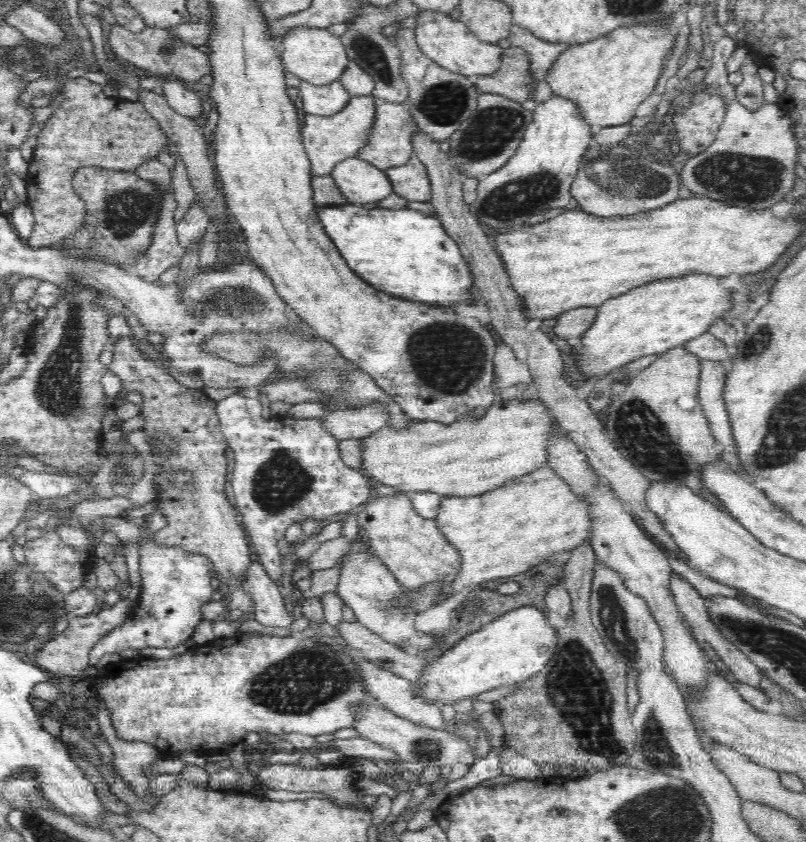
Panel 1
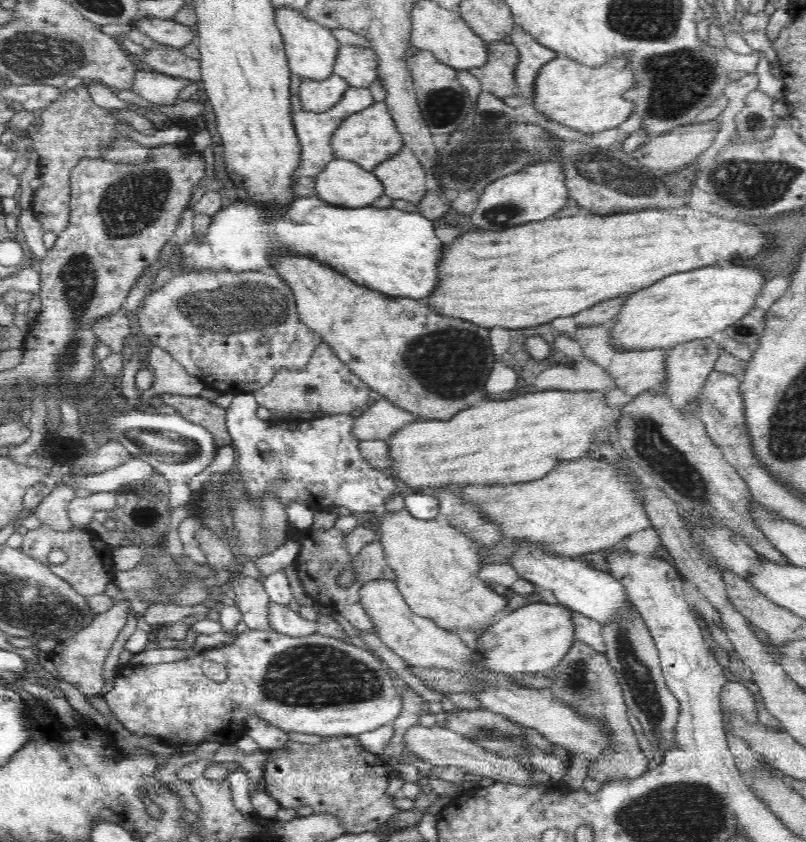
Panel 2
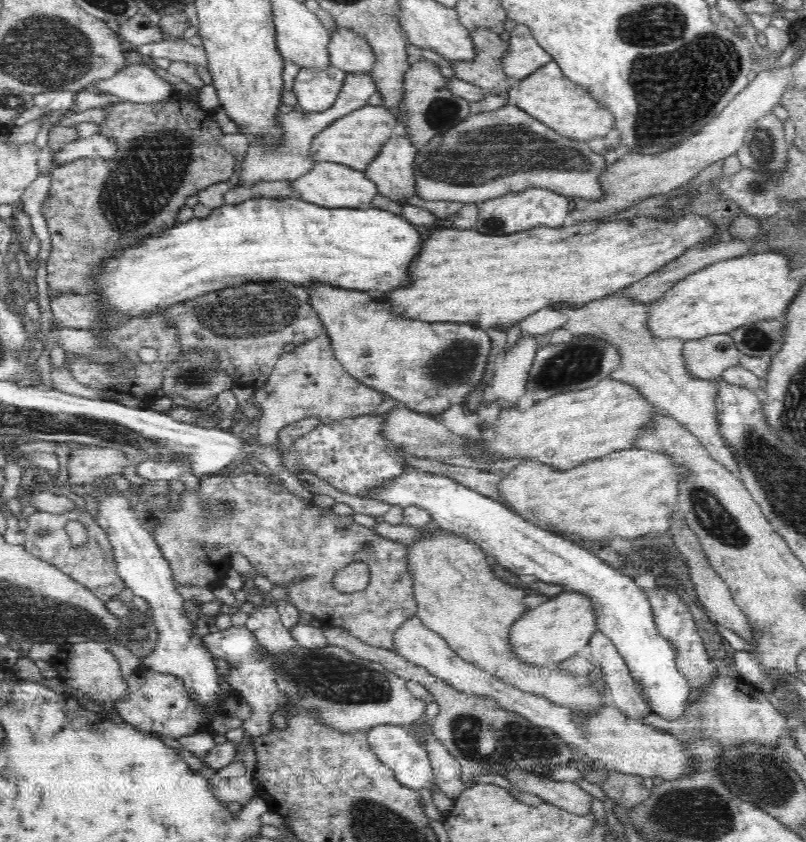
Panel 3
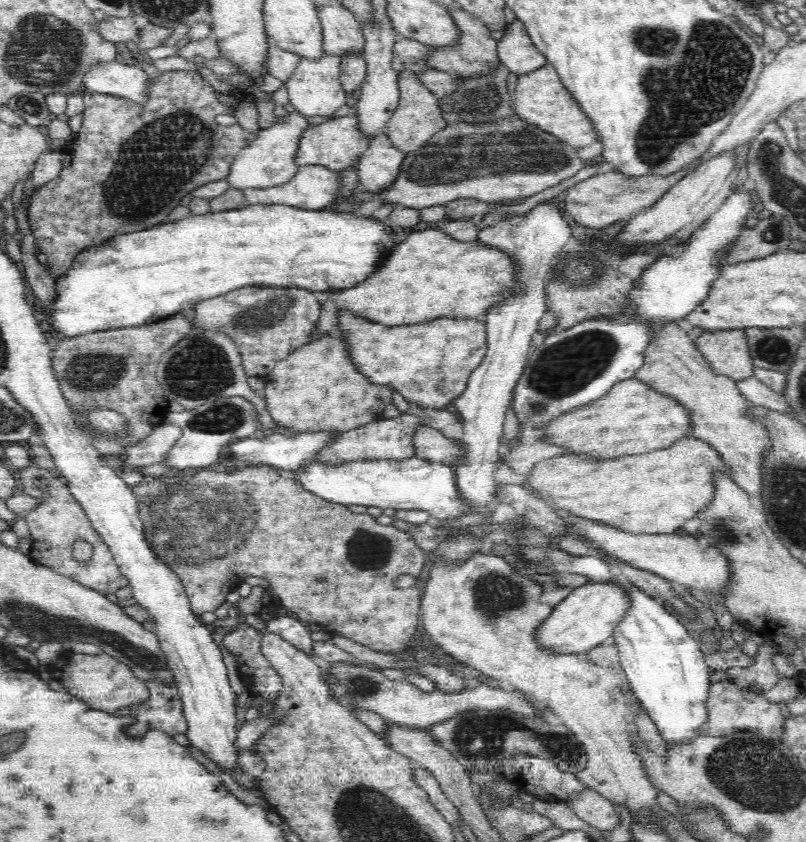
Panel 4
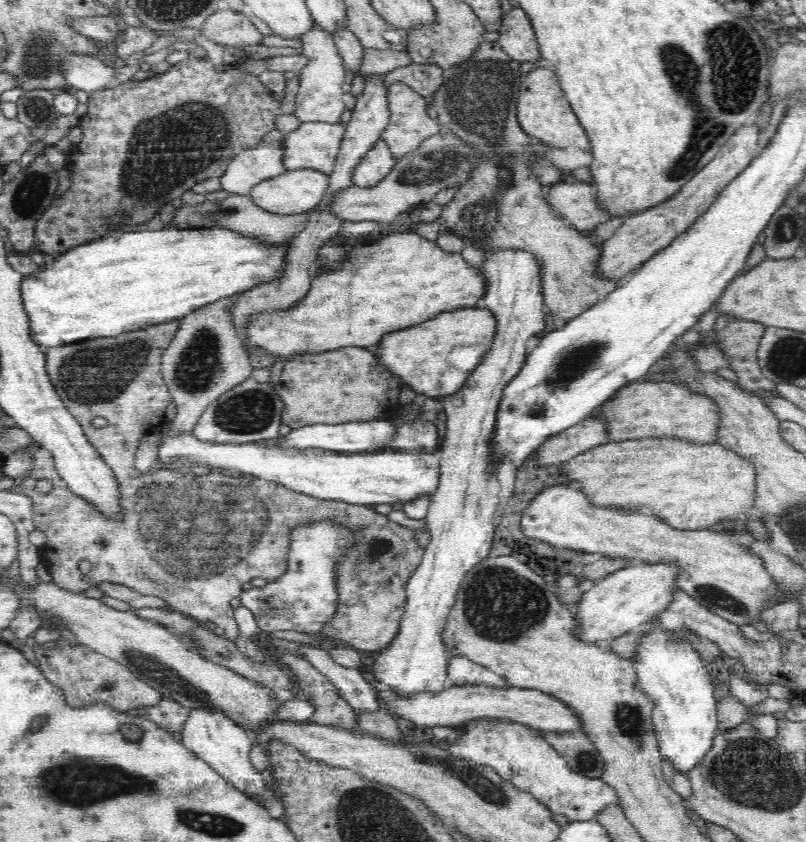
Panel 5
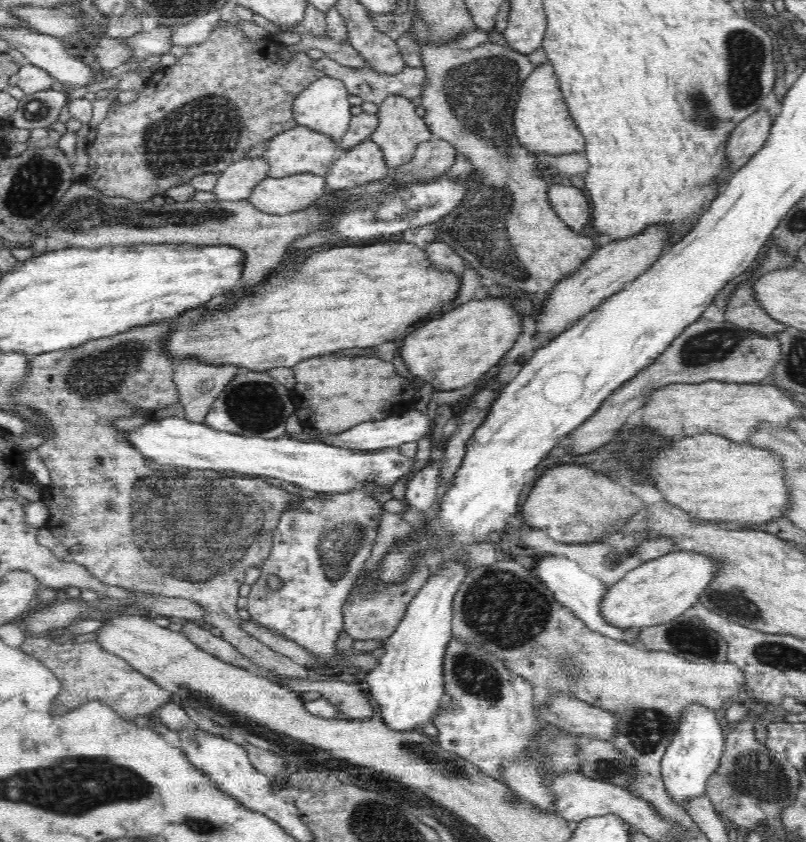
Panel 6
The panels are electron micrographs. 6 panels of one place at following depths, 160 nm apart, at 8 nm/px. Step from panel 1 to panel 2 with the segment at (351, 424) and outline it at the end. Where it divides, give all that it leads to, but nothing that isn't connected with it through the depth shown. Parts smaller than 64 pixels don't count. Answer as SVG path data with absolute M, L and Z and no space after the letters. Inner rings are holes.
M375 396L372 404L356 418L354 428L350 429L350 432L356 435L358 440L386 441L394 436L396 430L419 419L422 418L394 406L388 399Z

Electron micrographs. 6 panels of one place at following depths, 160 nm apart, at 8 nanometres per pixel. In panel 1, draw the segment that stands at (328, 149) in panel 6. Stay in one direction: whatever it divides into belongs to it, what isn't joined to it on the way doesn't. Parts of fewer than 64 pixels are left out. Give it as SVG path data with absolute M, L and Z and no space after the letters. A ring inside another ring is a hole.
M375 98L375 110L377 122L373 134L368 140L368 146L362 148L358 152L358 156L383 171L406 164L414 154L413 139L421 132L418 129L417 122L414 122L412 115L410 115L408 103L388 102L382 98Z

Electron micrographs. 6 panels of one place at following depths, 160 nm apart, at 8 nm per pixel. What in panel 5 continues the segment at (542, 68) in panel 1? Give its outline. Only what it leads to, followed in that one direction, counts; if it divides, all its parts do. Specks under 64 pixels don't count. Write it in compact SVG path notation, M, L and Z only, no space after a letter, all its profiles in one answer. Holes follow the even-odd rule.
M520 6L514 7L508 13L497 43L510 59L520 64L534 62L537 65L542 60L537 36L534 34L530 19Z

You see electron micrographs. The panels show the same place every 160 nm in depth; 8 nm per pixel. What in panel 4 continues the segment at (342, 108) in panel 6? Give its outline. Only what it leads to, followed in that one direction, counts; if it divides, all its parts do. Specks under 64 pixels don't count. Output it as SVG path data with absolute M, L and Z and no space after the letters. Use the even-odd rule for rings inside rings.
M325 54L318 60L302 59L296 68L296 72L285 82L288 88L290 104L295 112L304 117L333 115L338 108L344 106L345 95L341 84L341 64L339 56Z

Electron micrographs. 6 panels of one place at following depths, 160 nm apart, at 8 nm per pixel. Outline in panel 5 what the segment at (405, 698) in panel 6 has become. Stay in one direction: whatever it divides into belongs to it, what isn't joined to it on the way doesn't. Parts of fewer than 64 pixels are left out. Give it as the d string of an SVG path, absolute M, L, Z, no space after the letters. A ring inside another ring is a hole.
M513 247L500 249L504 249L504 252L498 252L498 254L486 258L486 270L484 270L486 272L484 306L496 316L495 322L498 322L495 324L496 334L491 340L491 348L479 361L478 366L472 370L469 379L466 380L460 391L444 398L438 398L438 402L442 402L446 413L446 435L441 444L440 484L436 494L432 496L425 518L427 530L432 534L432 540L425 548L422 563L414 575L410 576L410 580L405 586L408 602L401 620L400 632L388 647L380 650L380 655L369 668L376 681L390 686L398 693L438 693L450 685L447 668L448 659L452 656L447 654L439 634L443 629L447 613L455 604L455 597L458 595L462 580L465 580L465 576L475 565L489 557L497 526L493 522L498 506L498 492L500 492L500 482L496 474L500 463L498 463L498 457L494 451L497 408L500 406L506 384L524 366L531 344L534 342L534 334L545 329L546 309L541 283L542 260L540 255L530 252L528 249Z

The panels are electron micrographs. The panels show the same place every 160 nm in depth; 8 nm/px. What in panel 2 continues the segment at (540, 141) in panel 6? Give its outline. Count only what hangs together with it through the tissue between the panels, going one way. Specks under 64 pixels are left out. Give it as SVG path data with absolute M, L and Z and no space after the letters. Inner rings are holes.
M616 54L602 66L586 66L569 57L558 56L540 70L531 104L546 119L584 134L618 128L628 120L635 107L633 101L625 96L639 84L633 66L626 62L633 60L632 54Z

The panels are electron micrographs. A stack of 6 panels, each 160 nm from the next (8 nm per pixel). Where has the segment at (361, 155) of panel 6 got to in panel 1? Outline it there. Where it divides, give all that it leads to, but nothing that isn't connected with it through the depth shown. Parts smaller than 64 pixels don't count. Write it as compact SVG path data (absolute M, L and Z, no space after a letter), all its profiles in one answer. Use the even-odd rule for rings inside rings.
M415 154L408 159L406 164L389 168L386 173L393 182L394 194L404 198L407 202L430 202L432 200L432 182L428 171L423 161Z

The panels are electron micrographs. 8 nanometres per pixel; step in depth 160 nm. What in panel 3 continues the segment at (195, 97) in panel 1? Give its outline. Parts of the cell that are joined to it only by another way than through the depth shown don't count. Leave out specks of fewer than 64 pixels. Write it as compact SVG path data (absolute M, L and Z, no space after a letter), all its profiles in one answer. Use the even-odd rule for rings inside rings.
M133 59L130 65L122 68L112 79L102 80L98 83L92 83L94 88L102 92L102 95L113 95L120 97L124 101L131 101L136 104L148 104L154 102L162 102L166 98L175 95L169 82L162 80L156 75L156 72L150 63L142 64L142 59Z

